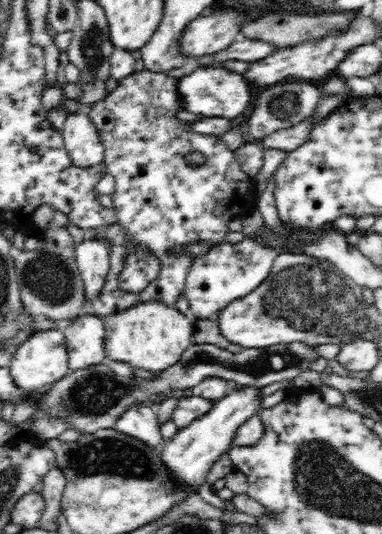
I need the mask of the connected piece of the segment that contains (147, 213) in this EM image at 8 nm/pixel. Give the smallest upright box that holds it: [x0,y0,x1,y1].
[86,70,260,317]

